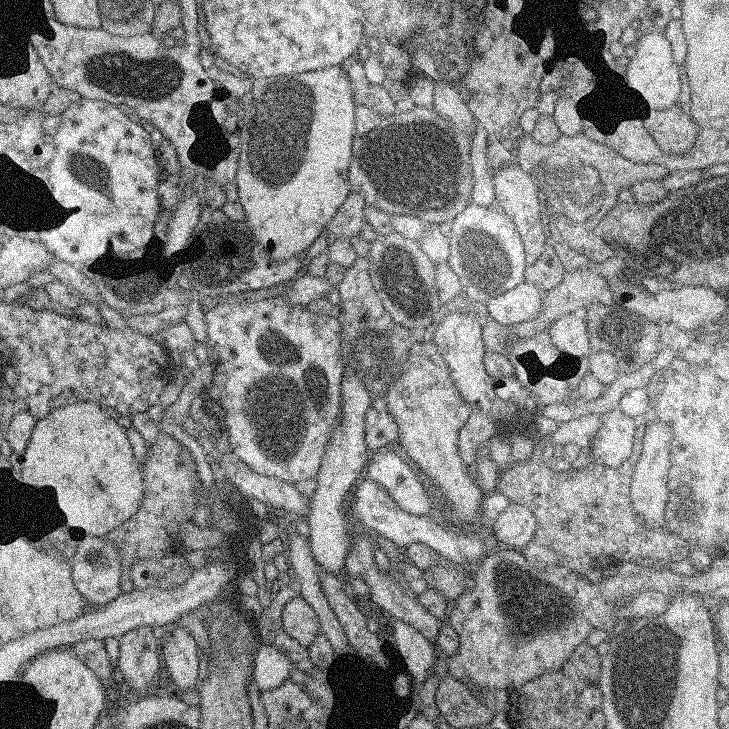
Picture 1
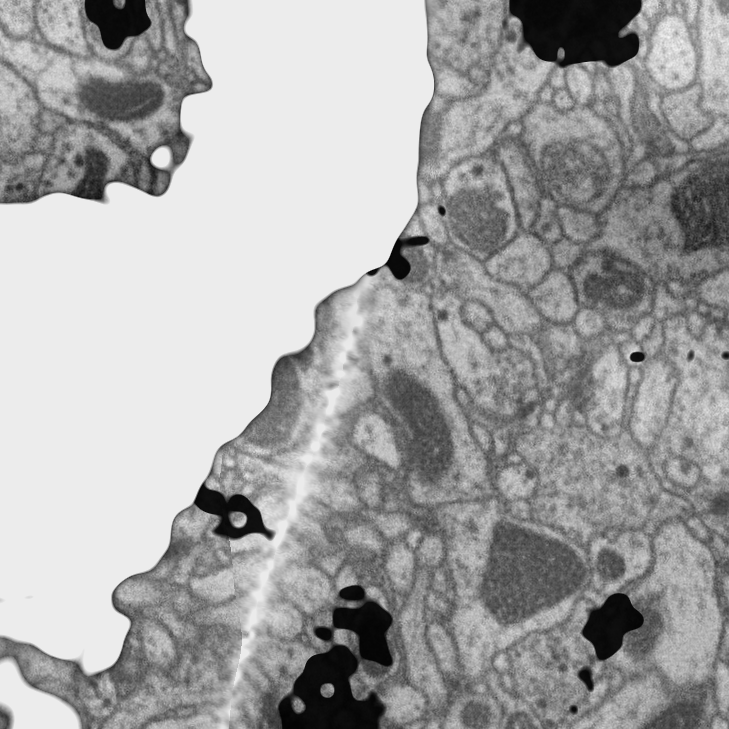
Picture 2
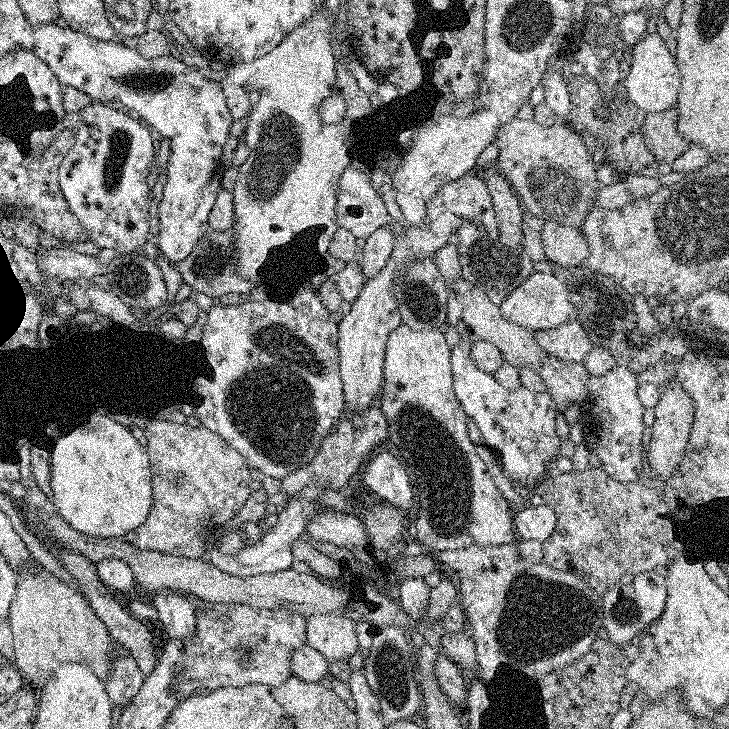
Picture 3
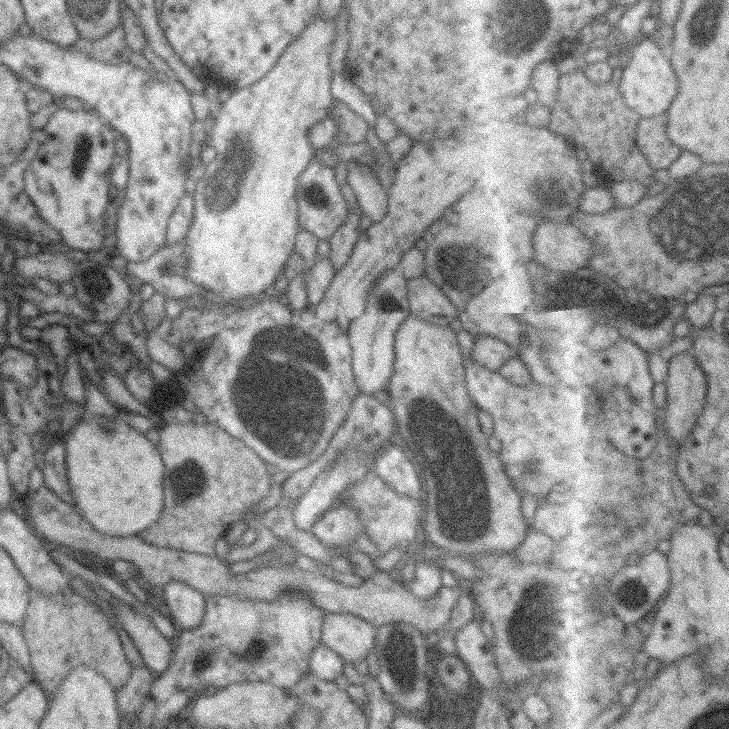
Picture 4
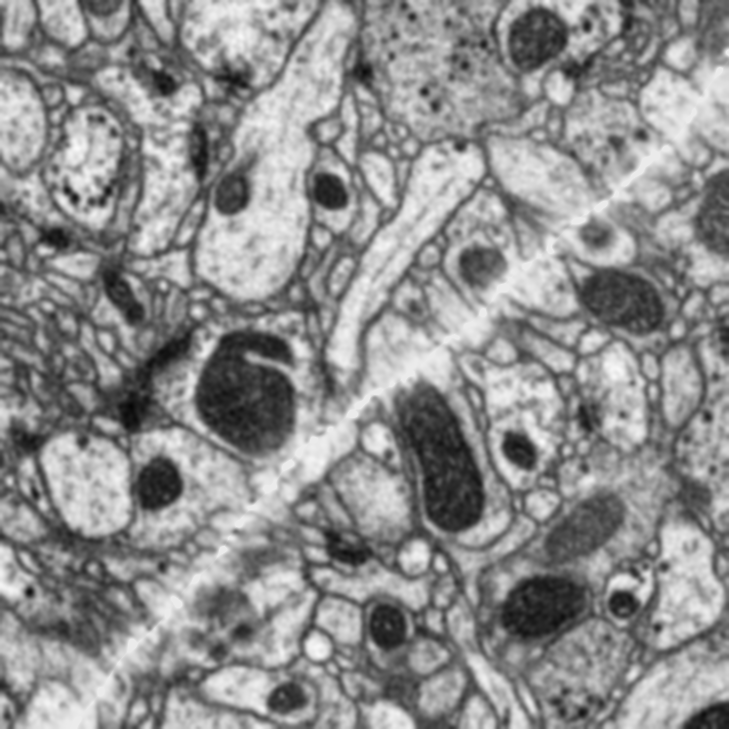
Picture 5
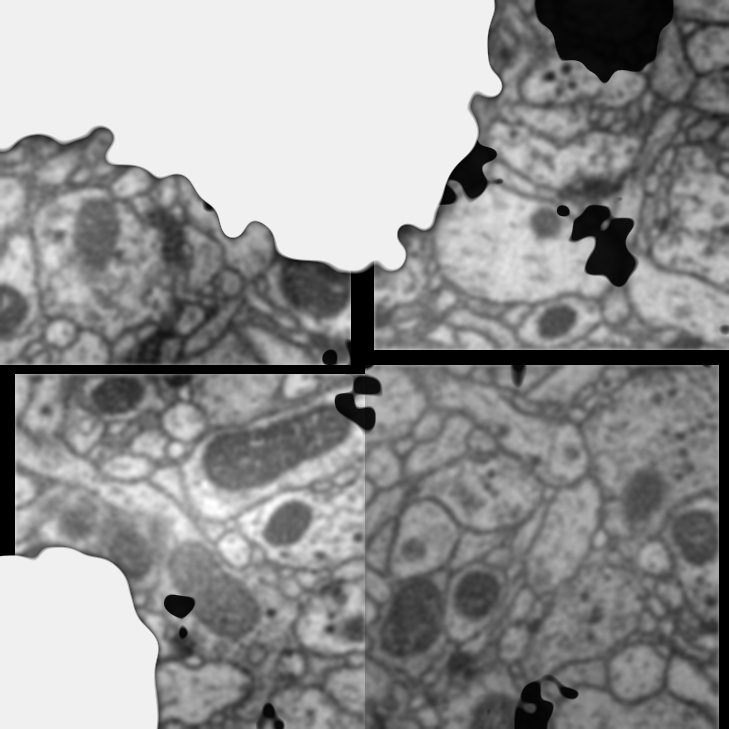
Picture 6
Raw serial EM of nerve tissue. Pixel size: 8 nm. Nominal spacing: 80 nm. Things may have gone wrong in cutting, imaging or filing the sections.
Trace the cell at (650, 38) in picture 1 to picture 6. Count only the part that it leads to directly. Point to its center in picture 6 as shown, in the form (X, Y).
(637, 672)

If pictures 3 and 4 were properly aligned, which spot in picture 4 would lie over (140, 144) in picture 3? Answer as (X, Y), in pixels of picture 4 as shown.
(102, 145)

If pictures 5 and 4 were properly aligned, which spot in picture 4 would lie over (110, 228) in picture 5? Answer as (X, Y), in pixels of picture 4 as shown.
(97, 230)

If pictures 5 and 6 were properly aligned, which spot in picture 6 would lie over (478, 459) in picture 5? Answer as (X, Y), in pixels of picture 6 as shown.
(277, 481)

